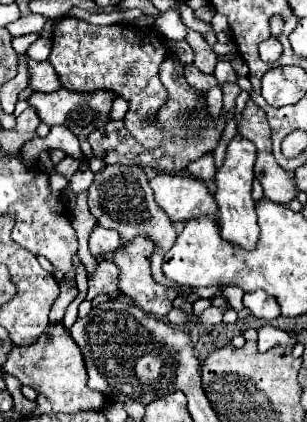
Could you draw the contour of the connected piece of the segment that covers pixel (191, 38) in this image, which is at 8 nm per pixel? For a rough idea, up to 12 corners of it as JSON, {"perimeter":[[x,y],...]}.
{"perimeter":[[188,29],[186,41],[194,49],[193,64],[213,74],[218,56],[198,31]]}

